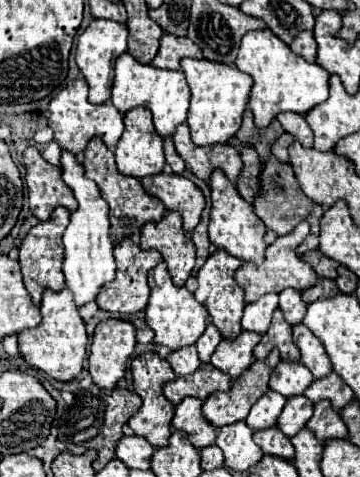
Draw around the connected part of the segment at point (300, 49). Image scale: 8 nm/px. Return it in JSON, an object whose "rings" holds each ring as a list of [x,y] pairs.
{"rings":[[[304,30],[300,32],[294,42],[290,44],[290,50],[298,56],[302,56],[306,62],[312,62],[316,56],[316,42],[314,42],[314,34],[312,30]]]}

